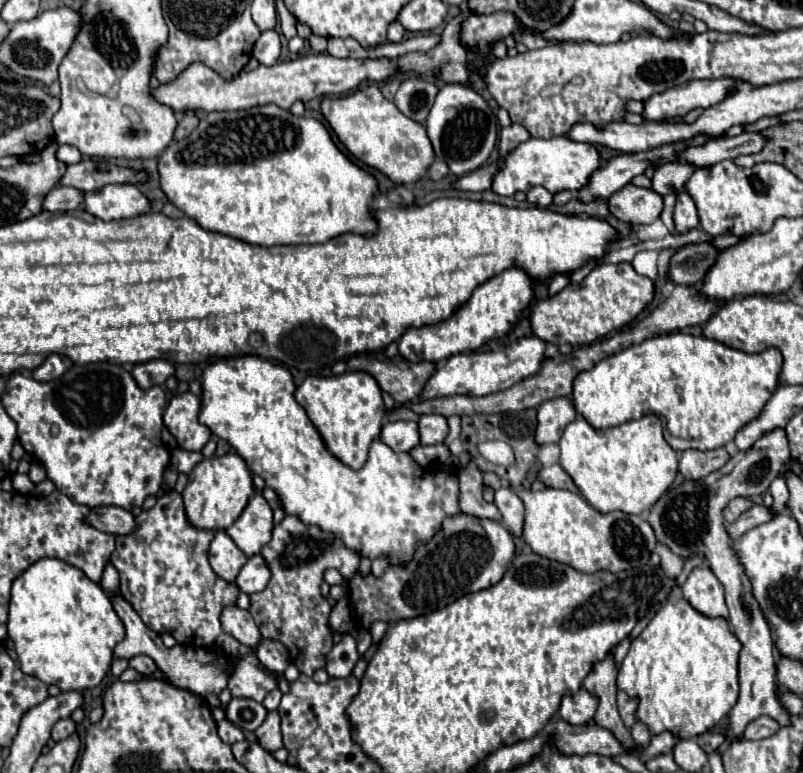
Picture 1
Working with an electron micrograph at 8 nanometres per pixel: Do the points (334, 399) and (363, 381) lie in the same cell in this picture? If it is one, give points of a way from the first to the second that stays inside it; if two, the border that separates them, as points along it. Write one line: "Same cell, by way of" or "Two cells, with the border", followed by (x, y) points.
Same cell, by way of (349, 402), (357, 391), (368, 387)

